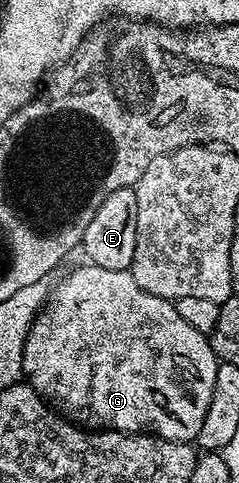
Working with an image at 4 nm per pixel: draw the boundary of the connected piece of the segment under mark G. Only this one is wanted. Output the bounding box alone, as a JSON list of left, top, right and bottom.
[21,262,215,444]

